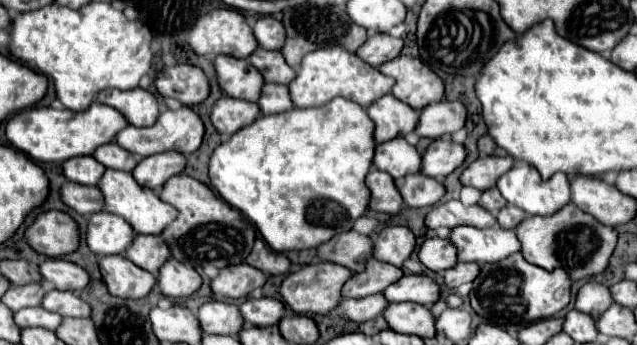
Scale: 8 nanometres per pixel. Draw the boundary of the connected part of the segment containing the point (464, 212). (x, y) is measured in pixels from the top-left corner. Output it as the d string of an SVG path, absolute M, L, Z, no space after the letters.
M447 201L447 203L439 203L435 205L427 217L425 223L429 229L437 229L437 227L457 227L457 225L471 225L471 227L495 227L497 219L493 217L493 213L481 209L479 205L473 207L465 207L461 201Z

